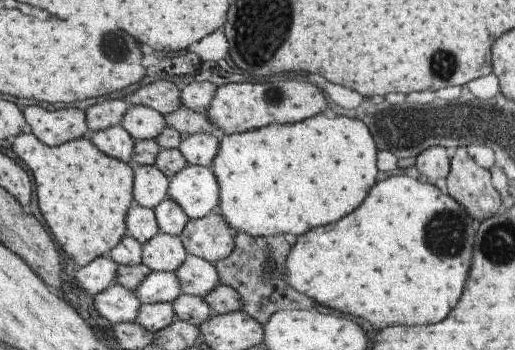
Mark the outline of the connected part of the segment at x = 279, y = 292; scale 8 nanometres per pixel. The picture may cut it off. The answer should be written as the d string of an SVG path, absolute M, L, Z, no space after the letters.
M238 232L235 238L235 250L229 258L214 264L221 284L234 288L243 301L243 311L252 315L262 326L278 311L314 308L314 300L301 294L290 282L285 280L284 270L292 246L283 235L253 237L246 232Z

